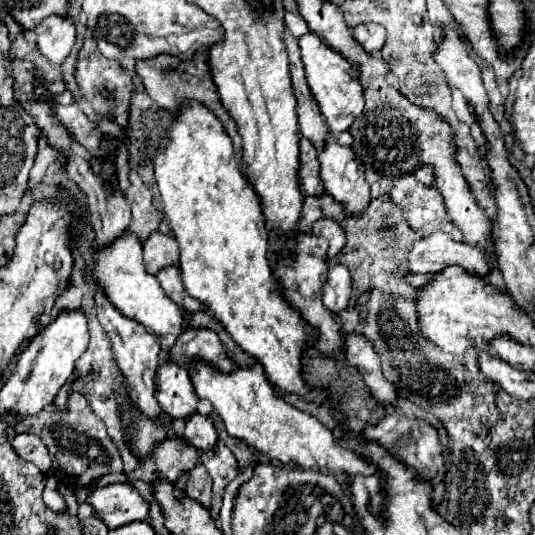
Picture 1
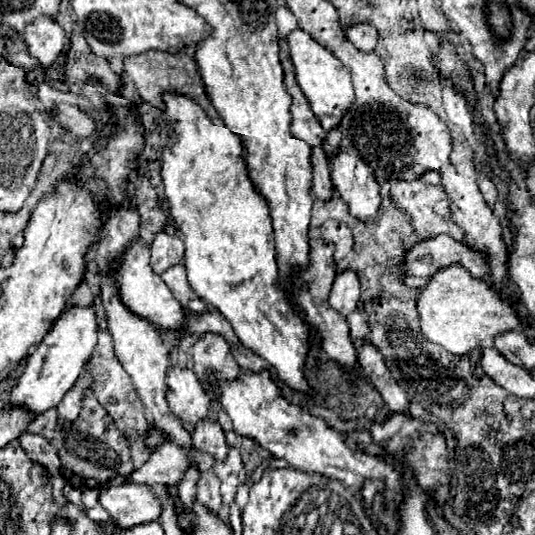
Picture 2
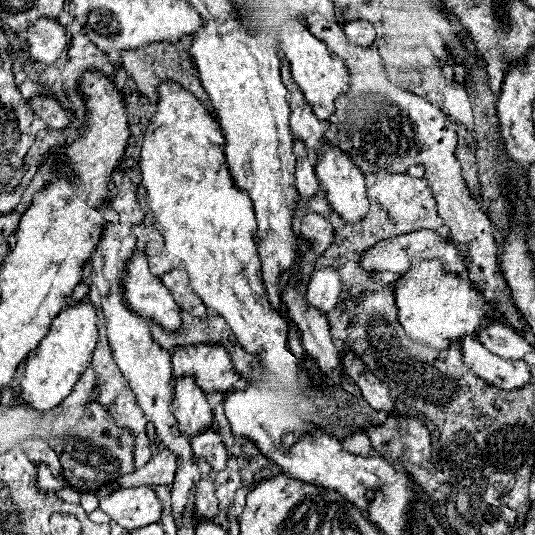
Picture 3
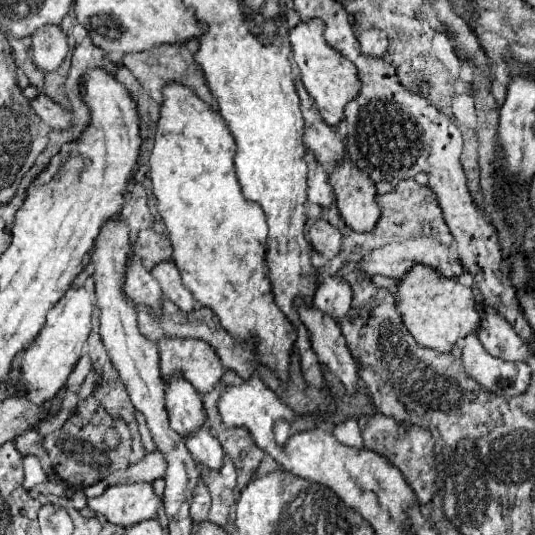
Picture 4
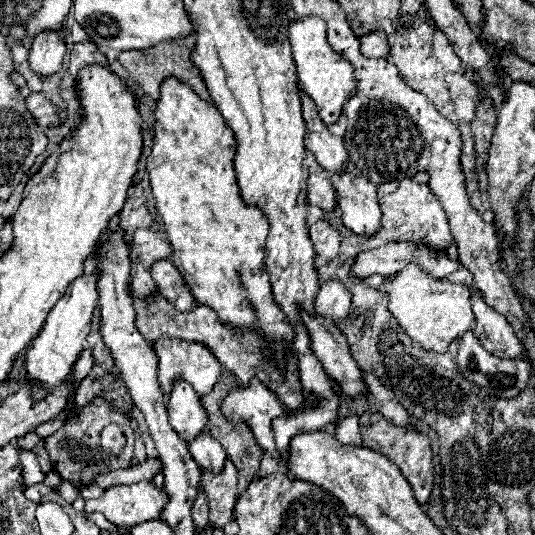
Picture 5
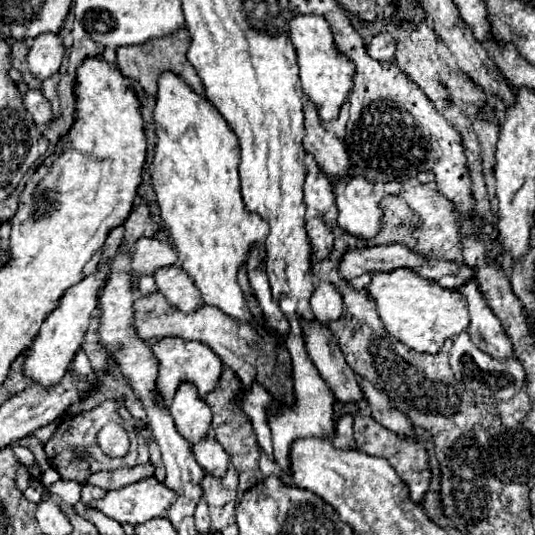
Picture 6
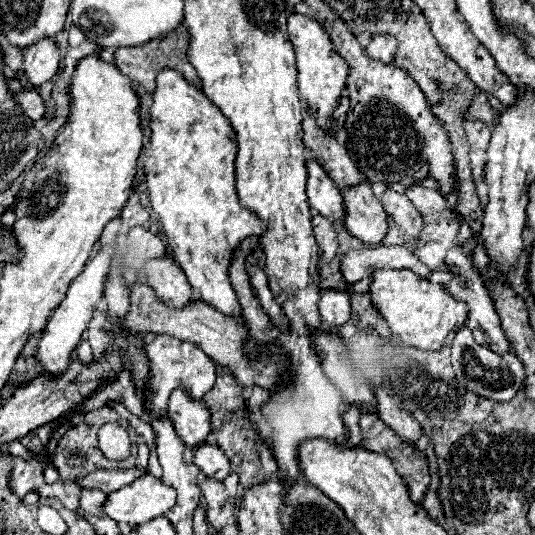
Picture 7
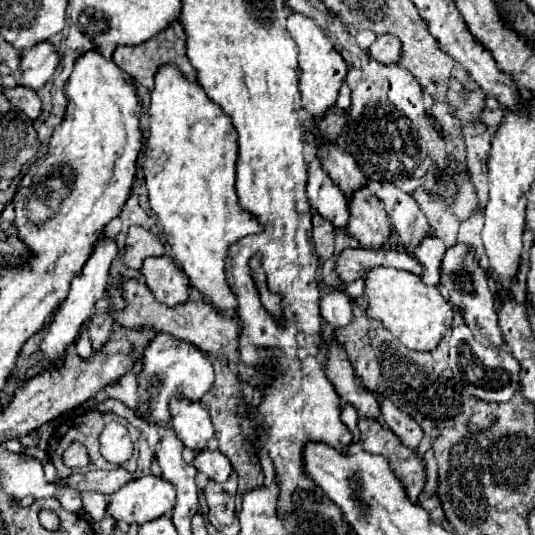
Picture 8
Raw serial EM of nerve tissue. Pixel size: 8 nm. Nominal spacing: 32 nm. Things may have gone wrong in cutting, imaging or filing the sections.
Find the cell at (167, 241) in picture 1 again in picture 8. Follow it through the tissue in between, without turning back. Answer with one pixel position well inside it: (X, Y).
(141, 243)

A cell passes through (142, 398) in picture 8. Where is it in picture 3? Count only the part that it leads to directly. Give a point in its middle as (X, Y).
(211, 365)

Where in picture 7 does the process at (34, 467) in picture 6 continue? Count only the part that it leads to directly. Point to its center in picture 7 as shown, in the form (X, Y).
(16, 448)

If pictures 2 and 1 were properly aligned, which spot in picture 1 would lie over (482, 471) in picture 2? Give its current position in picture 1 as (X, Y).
(474, 470)

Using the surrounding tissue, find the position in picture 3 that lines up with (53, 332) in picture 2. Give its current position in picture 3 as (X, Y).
(50, 337)

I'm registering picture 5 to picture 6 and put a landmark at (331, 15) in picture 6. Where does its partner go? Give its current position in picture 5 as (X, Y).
(326, 15)

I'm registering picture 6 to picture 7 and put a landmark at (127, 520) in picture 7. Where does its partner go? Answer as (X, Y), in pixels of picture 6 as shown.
(129, 519)

